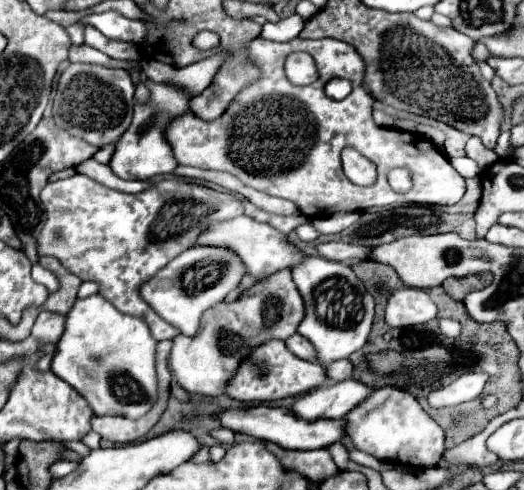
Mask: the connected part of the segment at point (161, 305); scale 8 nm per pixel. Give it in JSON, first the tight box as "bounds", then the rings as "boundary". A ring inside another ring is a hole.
{"bounds":[140,246,246,336],"boundary":[[[194,246],[176,256],[152,280],[142,284],[140,294],[166,322],[180,328],[182,334],[194,336],[200,328],[200,316],[208,308],[222,302],[228,296],[228,292],[238,288],[244,276],[246,268],[232,250],[218,246]]]}

